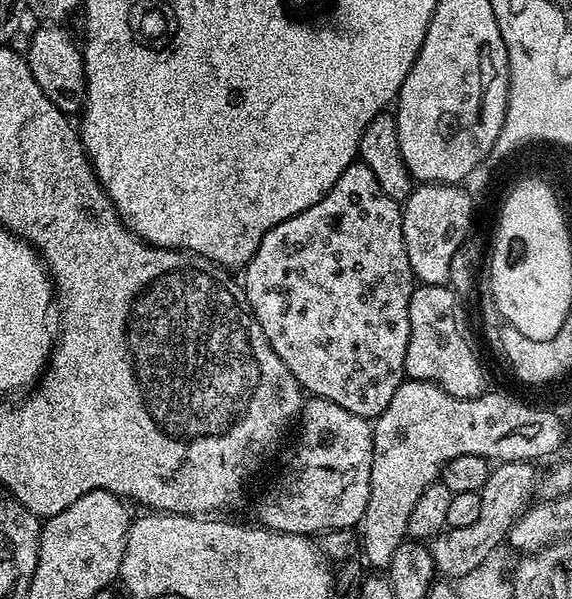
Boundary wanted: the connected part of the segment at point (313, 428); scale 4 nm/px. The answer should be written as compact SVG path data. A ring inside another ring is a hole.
M310 396L302 403L302 412L296 419L296 430L297 426L298 439L295 440L294 451L282 470L282 479L272 483L259 496L258 503L254 506L255 512L258 513L257 521L269 530L307 536L321 536L327 530L348 530L357 527L368 508L374 447L371 423L348 412L348 408L340 408L340 404L332 404L332 400Z

